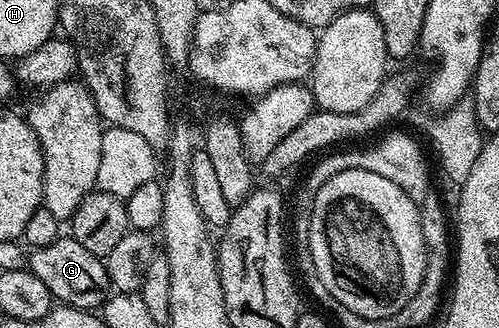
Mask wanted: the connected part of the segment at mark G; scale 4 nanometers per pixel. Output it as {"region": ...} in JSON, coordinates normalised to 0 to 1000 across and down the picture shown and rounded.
{"region":[[[122,720],[100,744],[70,753],[54,777],[52,811],[84,854],[84,866],[92,866],[92,878],[100,878],[106,912],[130,933],[184,951],[206,936],[220,905],[210,790],[188,780],[188,768],[164,756],[164,744],[140,720]]]}

